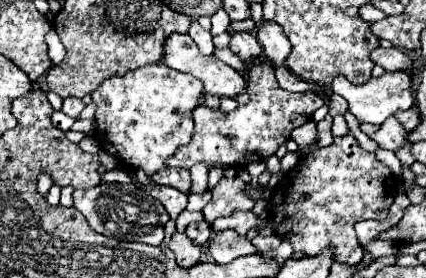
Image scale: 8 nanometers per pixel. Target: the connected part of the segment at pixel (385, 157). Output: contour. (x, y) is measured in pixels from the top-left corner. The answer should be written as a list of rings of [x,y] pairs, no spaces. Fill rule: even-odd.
[[[377,149],[375,151],[375,155],[377,155],[377,159],[381,161],[381,163],[385,163],[391,171],[393,171],[393,175],[395,175],[395,179],[399,181],[399,175],[401,175],[401,171],[403,171],[403,167],[401,167],[401,163],[397,161],[397,157],[395,157],[395,153],[391,153],[391,151],[385,151],[385,149]]]

